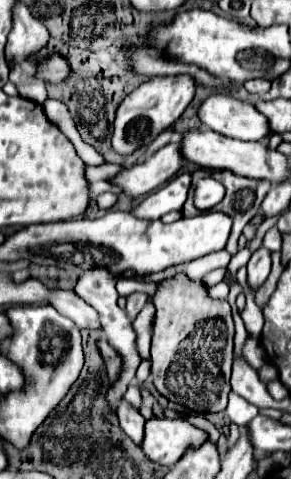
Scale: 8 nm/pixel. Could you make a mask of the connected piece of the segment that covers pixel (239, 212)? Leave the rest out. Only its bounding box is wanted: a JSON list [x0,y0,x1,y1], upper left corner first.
[191,169,271,255]

